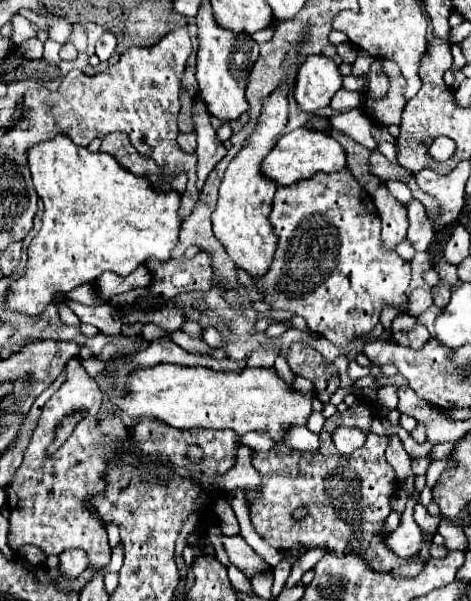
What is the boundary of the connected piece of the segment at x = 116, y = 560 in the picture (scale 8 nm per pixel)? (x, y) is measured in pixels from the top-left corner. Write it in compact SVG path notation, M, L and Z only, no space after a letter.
M118 544L118 546L114 548L114 552L112 552L110 562L102 568L102 576L104 576L104 574L110 574L110 572L118 572L120 566L122 566L122 546Z

